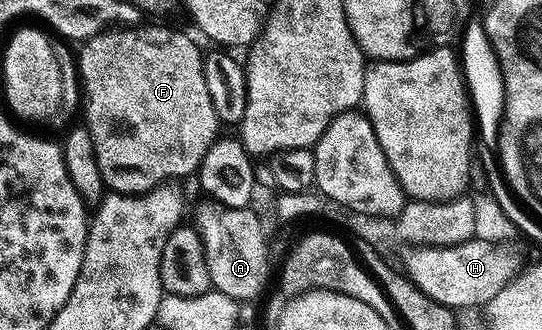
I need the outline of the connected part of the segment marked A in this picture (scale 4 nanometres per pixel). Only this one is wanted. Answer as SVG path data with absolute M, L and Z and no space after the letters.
M203 199L199 210L195 213L194 228L198 229L199 237L205 247L205 259L209 267L211 284L217 292L231 296L238 303L251 303L255 296L267 285L267 272L270 271L272 262L269 260L269 237L263 234L263 225L254 213L254 208L234 209L212 199Z

